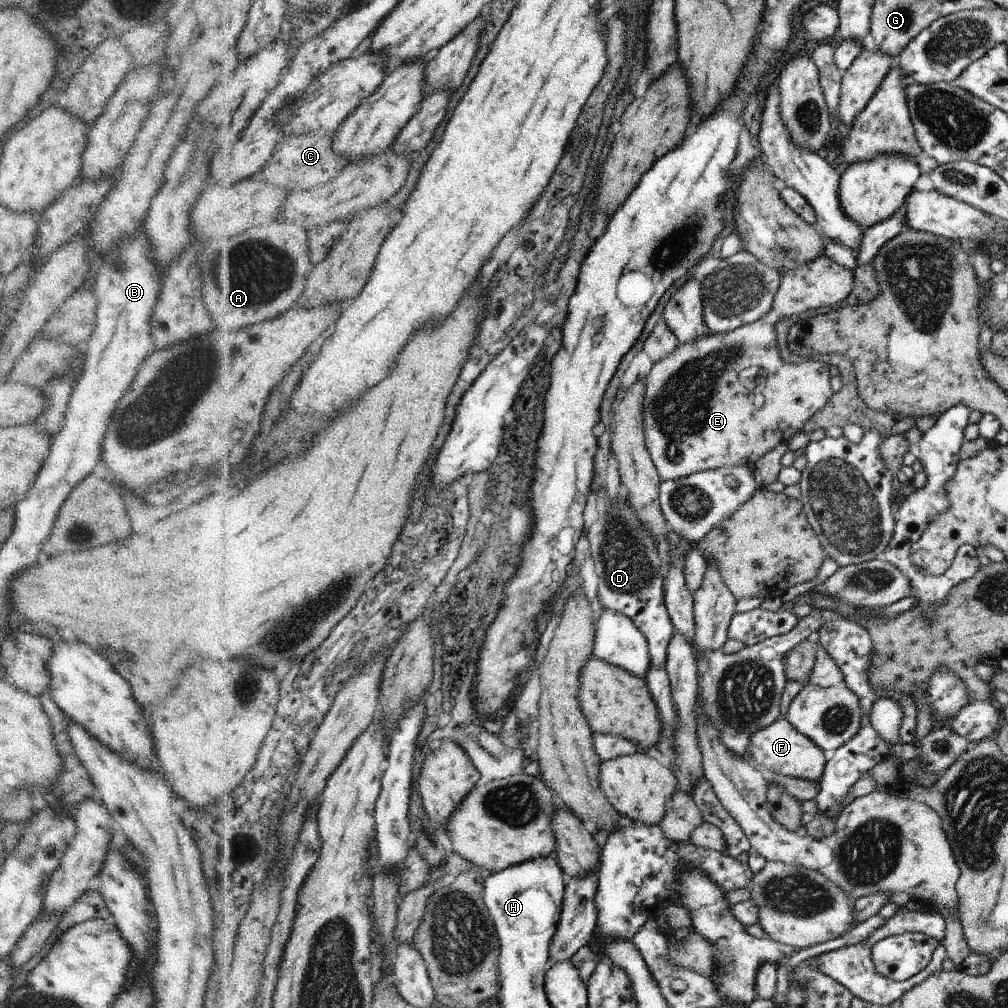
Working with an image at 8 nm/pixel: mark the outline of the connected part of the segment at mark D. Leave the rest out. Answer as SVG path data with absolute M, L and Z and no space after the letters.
M601 487L593 495L592 502L588 504L589 509L583 512L583 521L585 522L584 532L590 542L590 550L595 563L595 571L599 578L598 598L602 602L603 608L620 612L628 618L647 637L647 645L650 647L651 666L648 668L648 674L644 679L647 687L651 691L652 698L655 699L656 710L660 713L660 722L662 722L662 738L656 744L656 749L662 754L672 758L674 756L674 734L676 734L676 706L672 698L671 680L667 674L667 650L670 648L672 639L672 620L668 618L670 612L667 606L664 606L664 594L662 594L662 578L660 578L660 564L662 556L658 556L658 544L652 540L650 532L640 526L639 515L632 508L630 500L626 497L617 495L618 503L612 506L612 500L608 494L607 488Z

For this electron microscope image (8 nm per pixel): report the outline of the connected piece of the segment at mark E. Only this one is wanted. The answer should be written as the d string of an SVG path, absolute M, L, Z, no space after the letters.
M822 254L820 258L794 270L780 271L780 286L771 310L760 320L725 333L711 333L690 344L679 344L666 358L654 362L644 392L644 430L647 448L662 481L669 481L724 466L752 467L776 446L803 431L834 392L829 365L792 353L787 347L789 329L818 310L844 300L854 283L854 271Z

